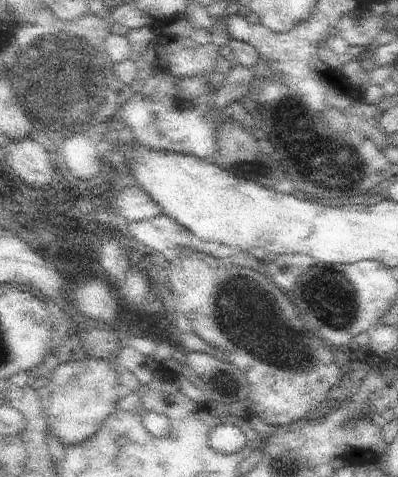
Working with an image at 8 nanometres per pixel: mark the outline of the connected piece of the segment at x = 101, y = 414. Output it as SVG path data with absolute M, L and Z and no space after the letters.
M82 357L62 363L54 371L49 384L45 392L48 431L58 436L64 446L84 442L94 436L117 409L124 392L115 362L96 357Z

